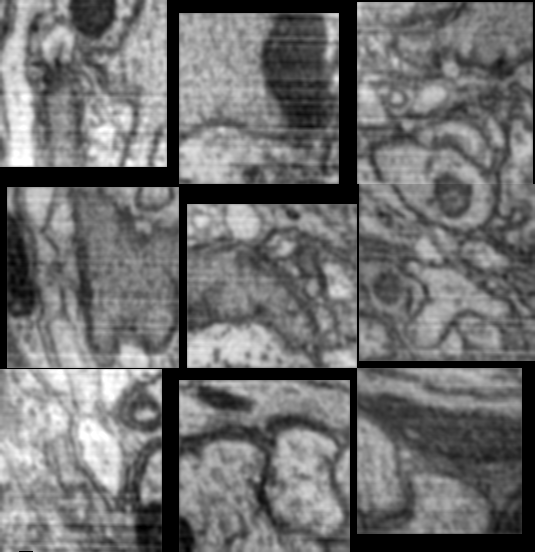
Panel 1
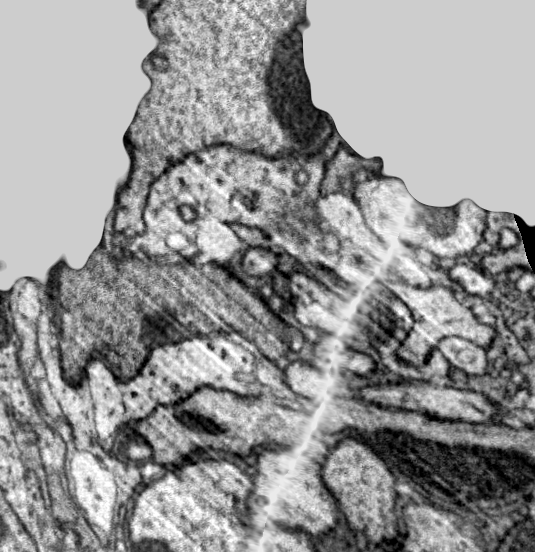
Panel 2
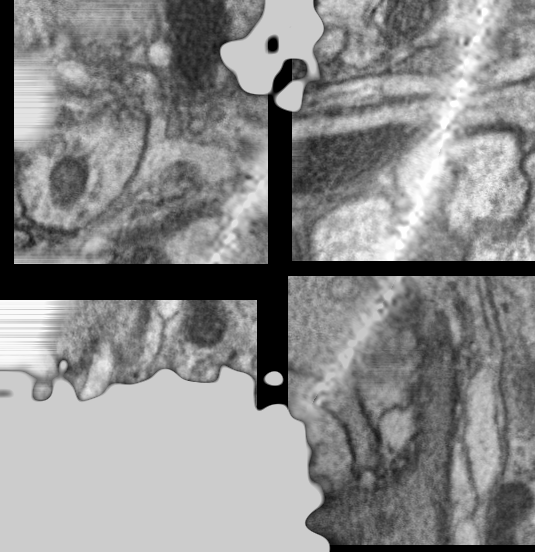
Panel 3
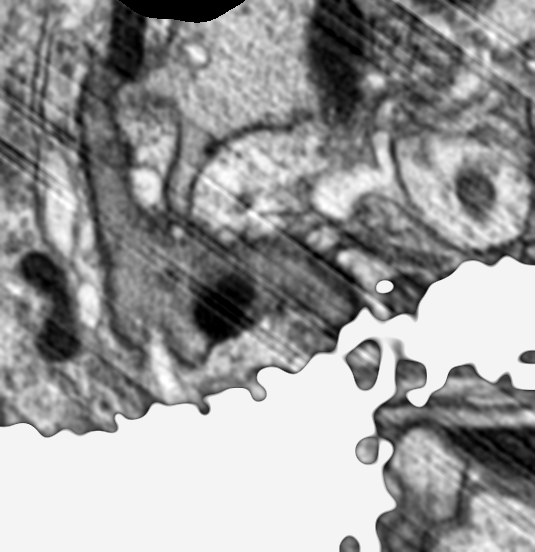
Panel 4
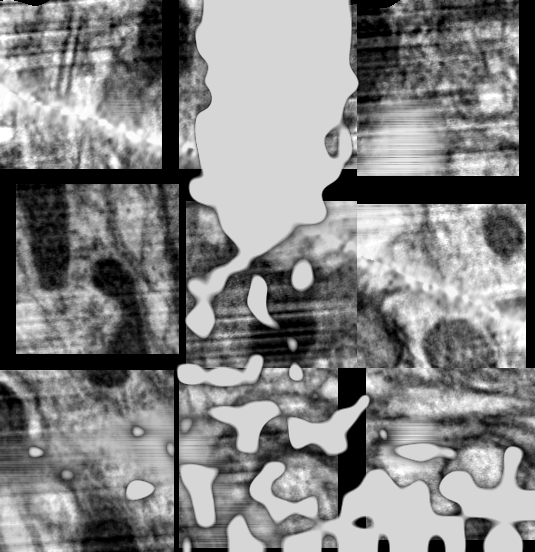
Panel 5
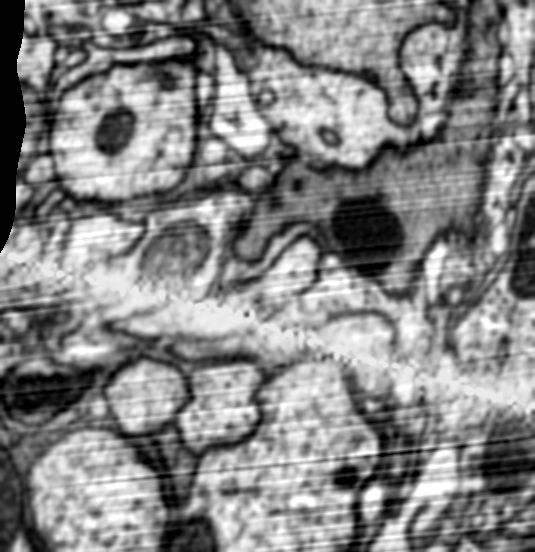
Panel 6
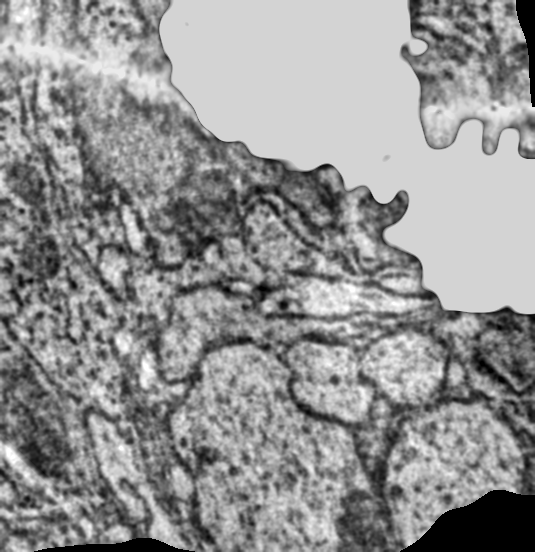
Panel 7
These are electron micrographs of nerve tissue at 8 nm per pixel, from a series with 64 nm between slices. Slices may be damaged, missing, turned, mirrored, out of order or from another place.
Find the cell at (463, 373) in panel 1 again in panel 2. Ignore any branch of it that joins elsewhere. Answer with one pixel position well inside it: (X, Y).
(447, 404)

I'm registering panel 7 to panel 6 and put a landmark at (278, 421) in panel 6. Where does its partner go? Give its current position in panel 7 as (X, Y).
(271, 401)

